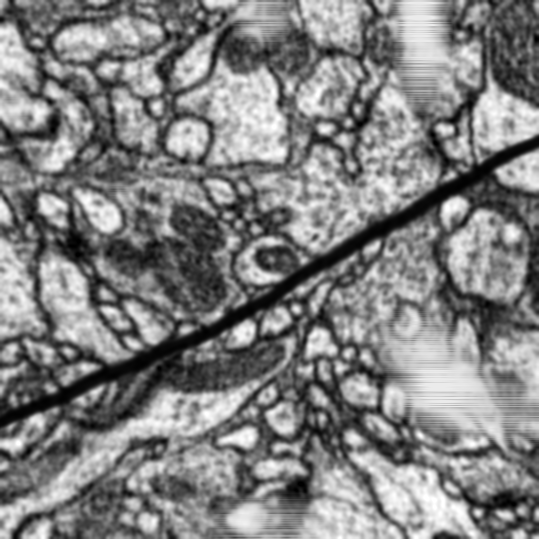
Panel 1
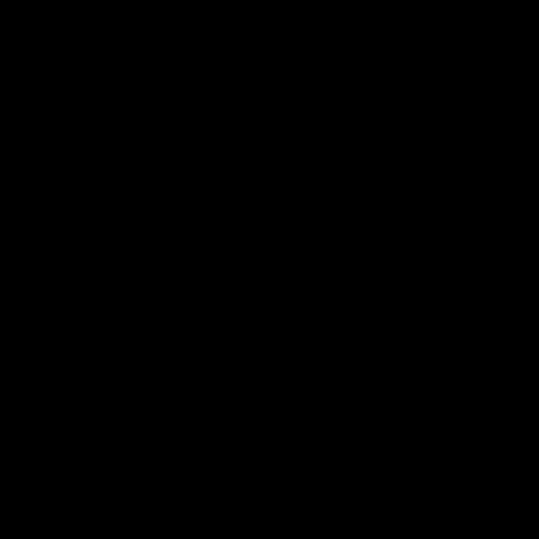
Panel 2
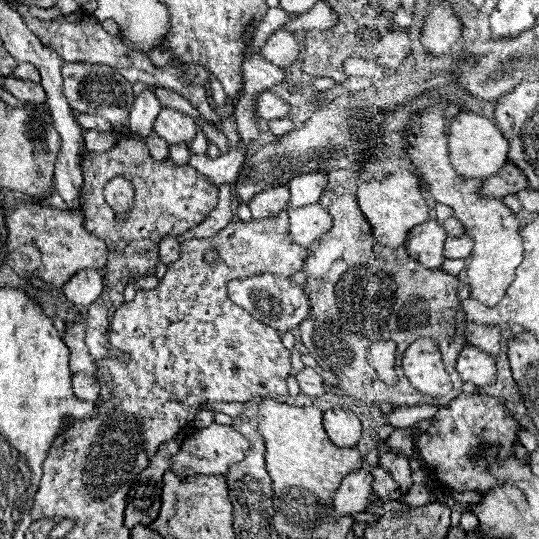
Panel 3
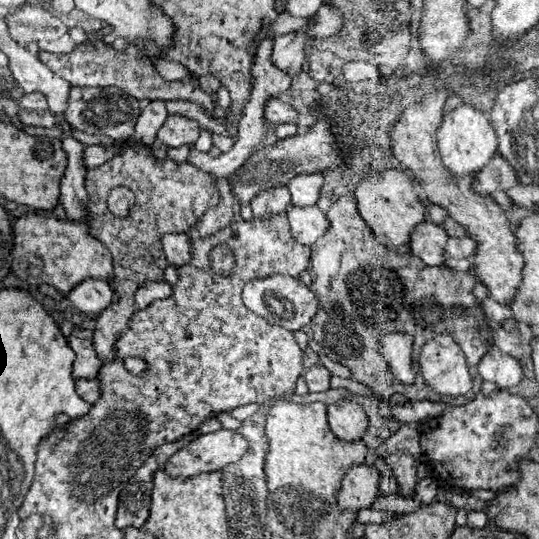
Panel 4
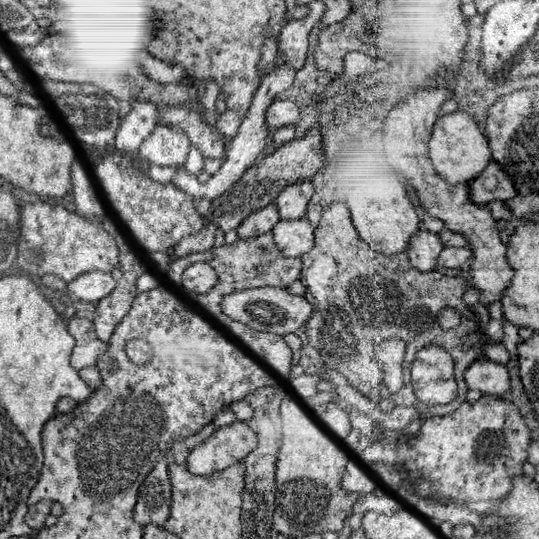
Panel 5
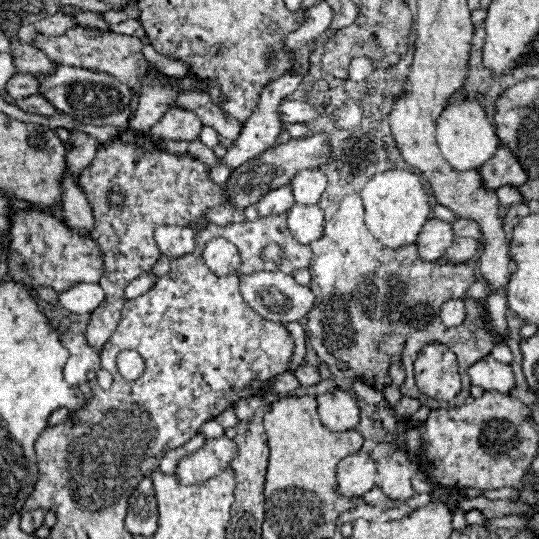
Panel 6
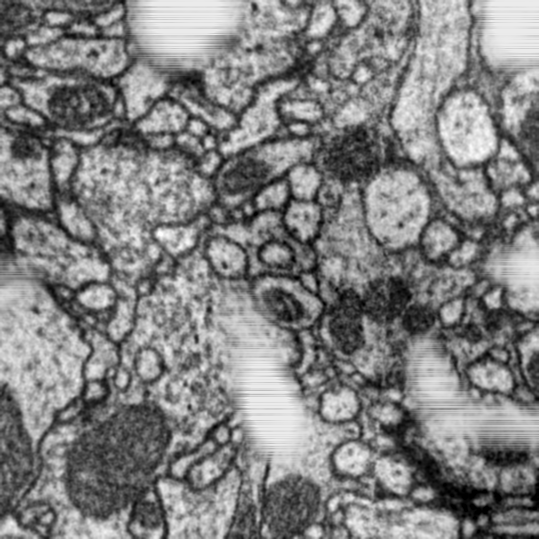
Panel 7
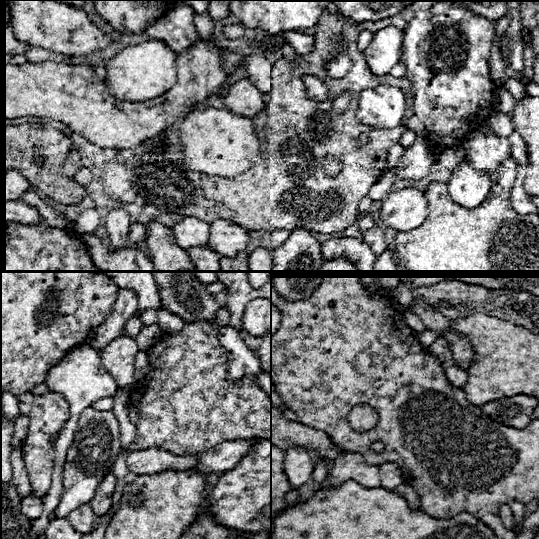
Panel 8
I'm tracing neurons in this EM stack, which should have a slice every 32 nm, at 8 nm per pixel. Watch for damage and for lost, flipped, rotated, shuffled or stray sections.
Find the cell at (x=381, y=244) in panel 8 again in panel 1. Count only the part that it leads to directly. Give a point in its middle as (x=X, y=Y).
(x=222, y=195)

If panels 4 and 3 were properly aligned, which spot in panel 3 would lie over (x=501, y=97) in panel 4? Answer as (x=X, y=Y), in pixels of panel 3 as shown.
(x=503, y=101)

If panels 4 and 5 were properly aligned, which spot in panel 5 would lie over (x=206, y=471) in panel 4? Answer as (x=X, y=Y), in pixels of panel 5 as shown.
(x=223, y=469)

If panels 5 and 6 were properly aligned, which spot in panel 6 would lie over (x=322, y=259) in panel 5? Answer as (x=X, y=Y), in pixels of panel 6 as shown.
(x=331, y=250)

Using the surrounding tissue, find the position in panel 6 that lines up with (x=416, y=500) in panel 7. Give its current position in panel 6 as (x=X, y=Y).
(x=416, y=505)

